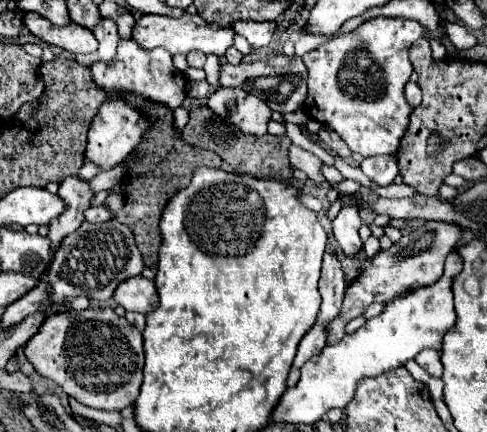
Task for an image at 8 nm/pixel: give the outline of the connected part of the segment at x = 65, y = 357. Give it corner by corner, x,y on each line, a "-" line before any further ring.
87,308
81,312
75,310
61,310
51,314
41,324
39,332
25,344
25,356
35,366
35,370
55,380
63,392
77,402
99,408
99,410
123,410
125,406
133,404
139,396
139,388
143,382
143,334
131,326
123,316
117,316
111,308

